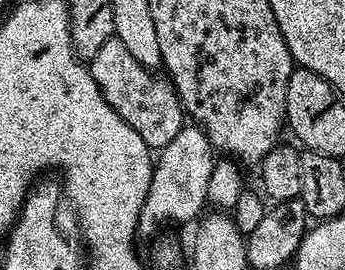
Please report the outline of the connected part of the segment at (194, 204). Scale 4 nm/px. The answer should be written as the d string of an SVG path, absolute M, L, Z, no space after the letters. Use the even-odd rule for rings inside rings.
M186 125L180 130L178 137L170 141L170 145L159 148L152 168L150 189L142 205L139 234L152 237L164 229L159 227L164 227L167 223L188 223L192 218L195 220L208 203L213 162L214 148L210 145L208 134L195 125Z

